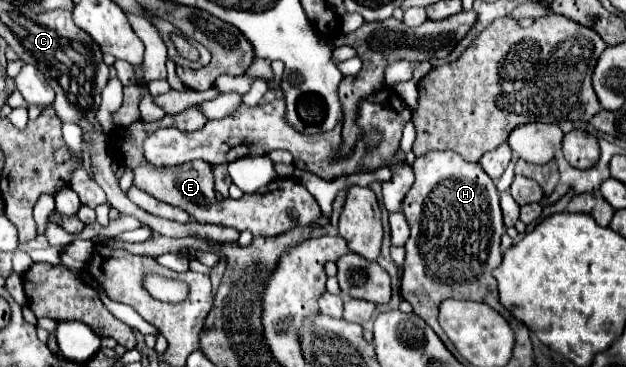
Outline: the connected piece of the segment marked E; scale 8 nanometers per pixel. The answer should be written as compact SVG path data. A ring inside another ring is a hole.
M194 105L162 120L162 122L148 124L148 122L140 120L140 122L132 124L130 128L116 130L116 134L112 132L112 146L120 148L124 164L134 170L134 184L138 188L142 188L156 200L162 200L170 206L186 210L194 220L200 220L202 224L224 224L228 228L236 228L238 232L250 230L254 236L272 238L272 236L280 236L280 234L292 230L294 226L312 226L322 216L320 206L314 200L314 196L296 178L276 178L274 182L260 188L258 192L244 194L240 200L232 200L232 198L218 200L214 194L214 176L210 164L202 162L202 160L194 160L194 162L180 164L180 166L156 168L144 158L142 142L146 138L146 130L156 130L162 124L171 124L182 131L194 132L201 129L206 122L206 116ZM290 208L294 208L298 212L296 220L286 214Z

